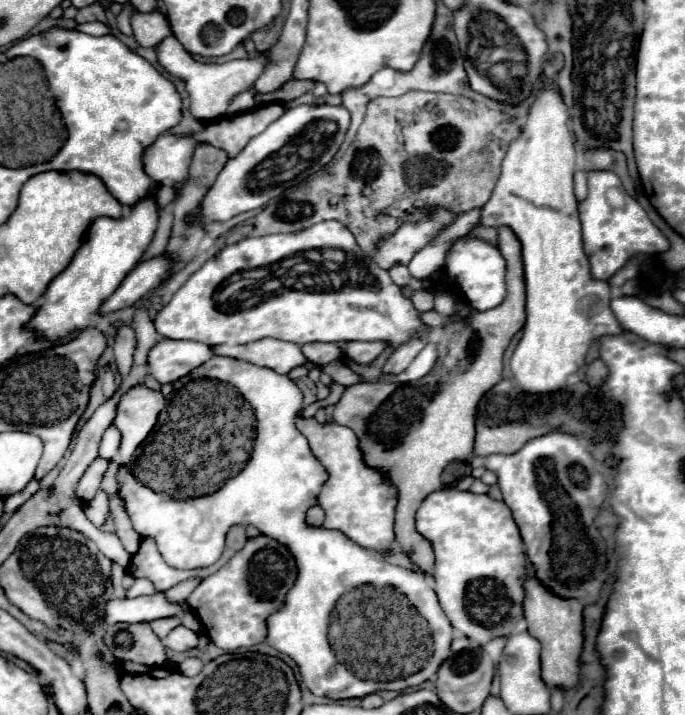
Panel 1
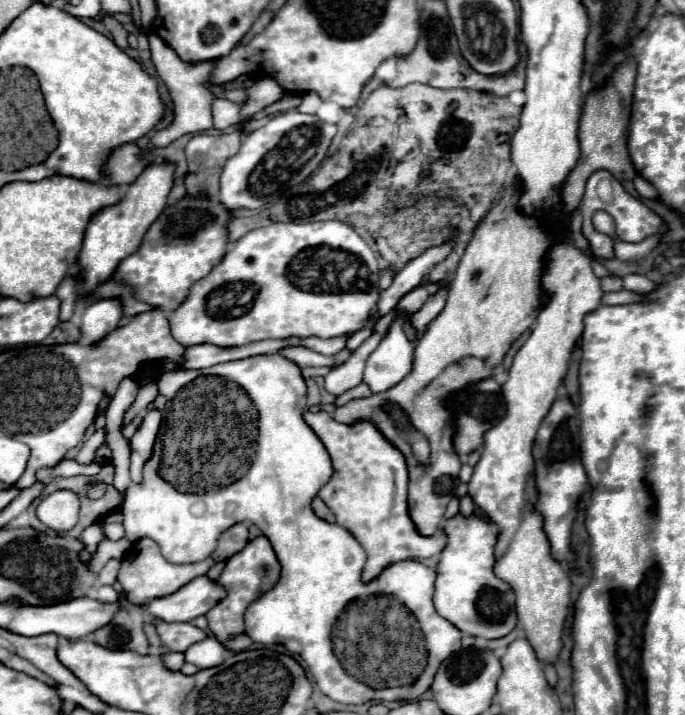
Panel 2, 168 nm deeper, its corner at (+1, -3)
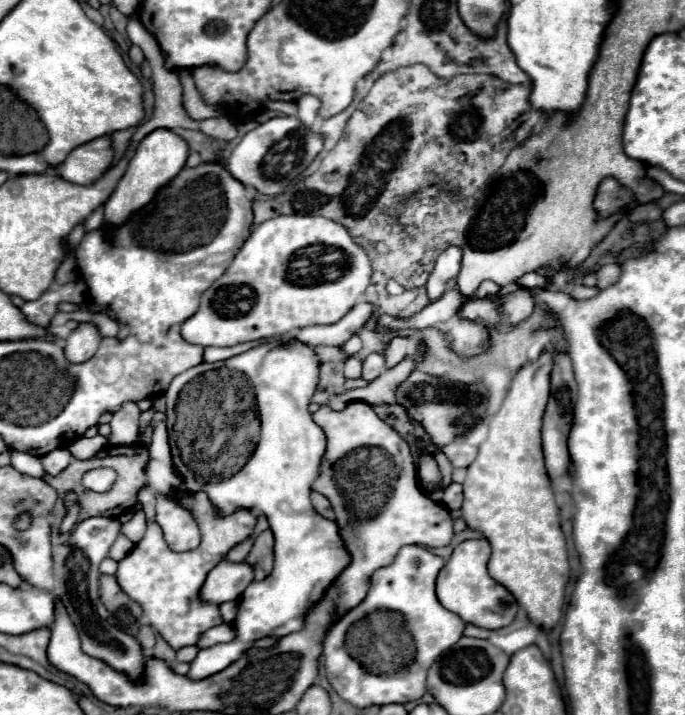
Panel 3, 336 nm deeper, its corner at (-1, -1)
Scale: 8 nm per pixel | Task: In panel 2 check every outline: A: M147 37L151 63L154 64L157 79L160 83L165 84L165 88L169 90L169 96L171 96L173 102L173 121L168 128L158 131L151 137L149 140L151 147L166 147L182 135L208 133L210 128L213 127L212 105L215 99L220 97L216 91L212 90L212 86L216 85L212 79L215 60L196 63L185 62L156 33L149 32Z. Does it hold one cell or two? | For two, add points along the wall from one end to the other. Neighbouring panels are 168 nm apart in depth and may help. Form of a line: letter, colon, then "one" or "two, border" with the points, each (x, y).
A: one

